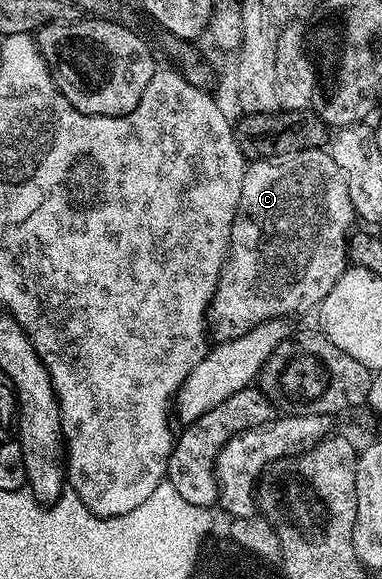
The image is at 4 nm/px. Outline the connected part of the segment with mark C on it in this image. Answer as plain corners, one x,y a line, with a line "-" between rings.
324,147
303,148
299,152
289,152
283,156
270,156
268,158
257,158
246,167
243,178
243,194
239,198
239,206
235,214
235,222
231,228
231,242
229,243
229,258
225,261
221,277
217,283
217,289
213,295
213,302
209,306
207,317
211,336
217,342
234,340
243,334
247,334
256,324
266,324
268,320
280,320
290,318
296,312
305,312
308,308
316,309
321,300
327,297
328,292
335,286
337,279
347,269
347,257
349,255
349,237
355,228
355,213
351,206
351,194
345,185
345,175
335,166
335,158
332,151

